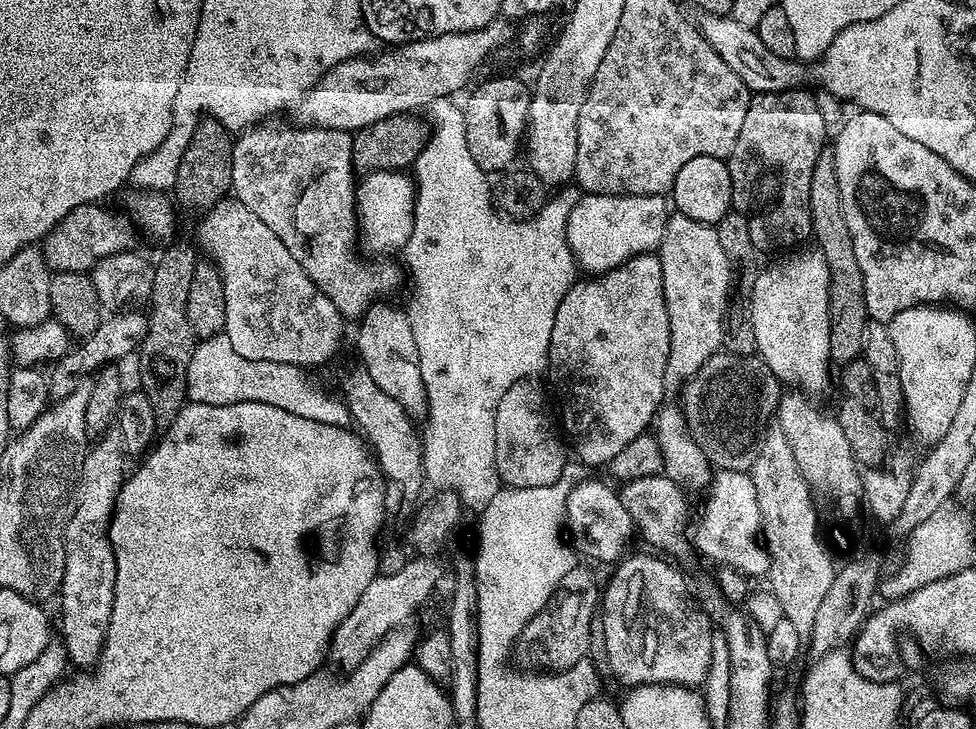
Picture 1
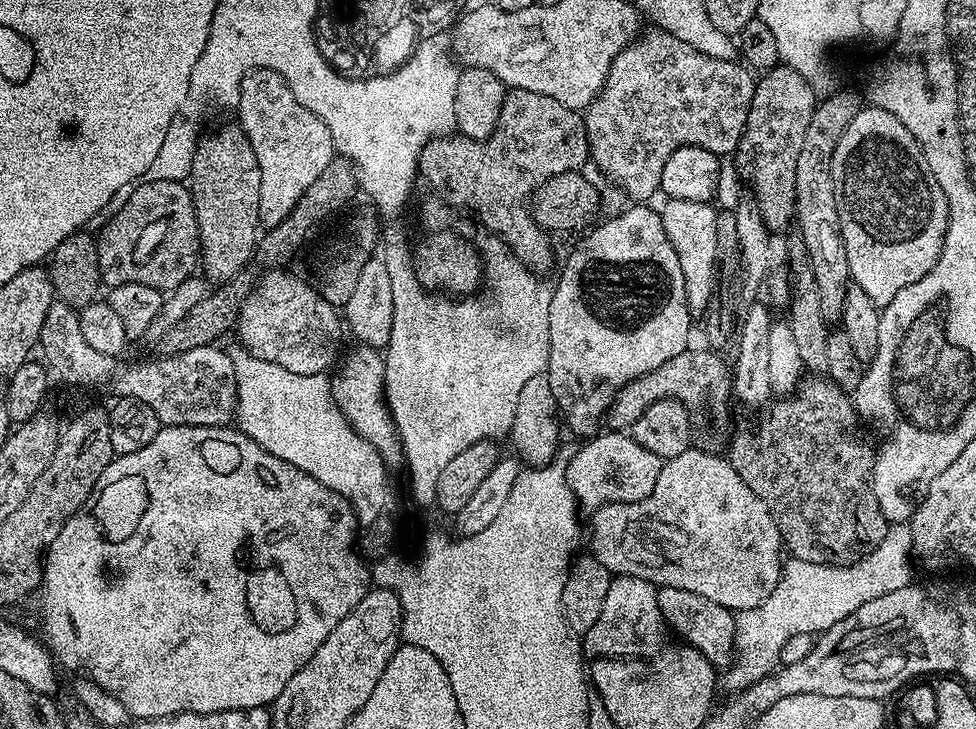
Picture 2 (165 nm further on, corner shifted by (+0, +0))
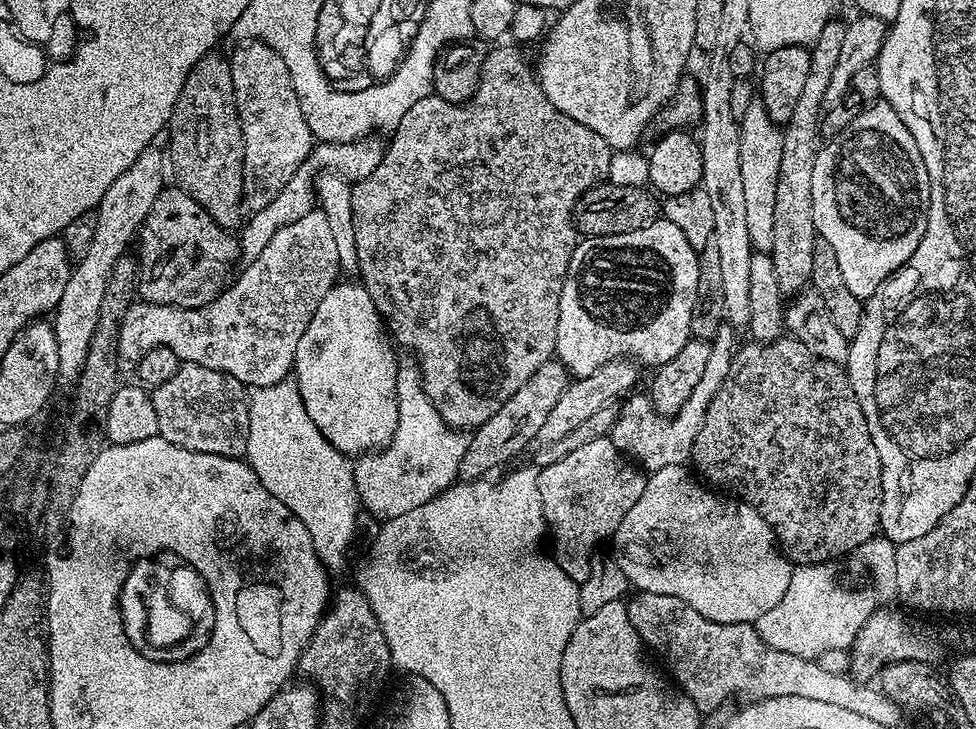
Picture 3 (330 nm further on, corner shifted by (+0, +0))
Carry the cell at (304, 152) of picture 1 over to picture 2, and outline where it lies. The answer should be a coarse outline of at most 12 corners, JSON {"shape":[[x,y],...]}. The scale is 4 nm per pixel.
{"shape":[[280,74],[240,87],[262,186],[258,214],[278,226],[331,164],[330,130]]}

